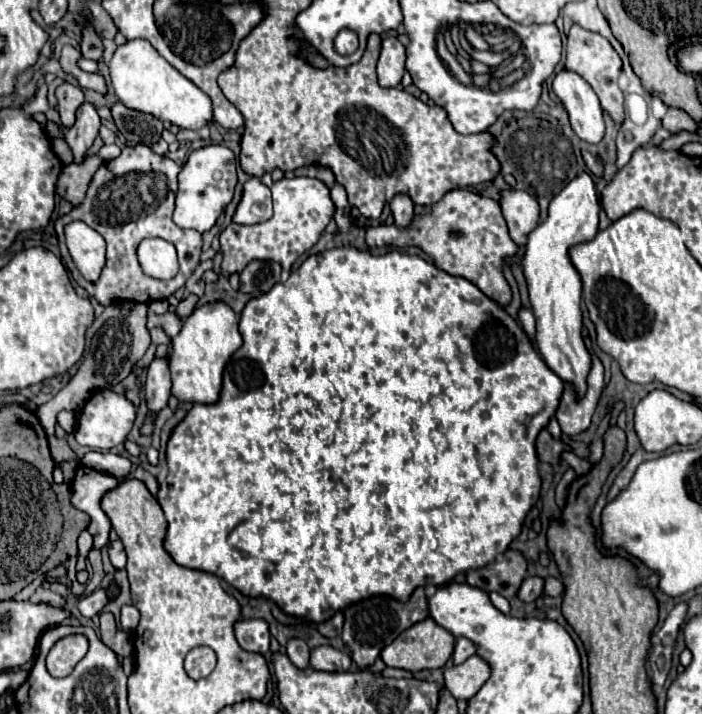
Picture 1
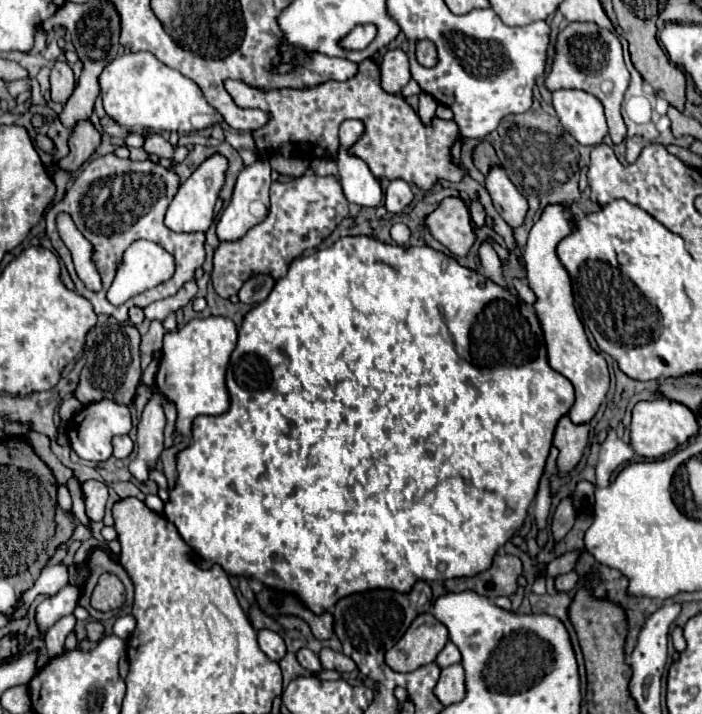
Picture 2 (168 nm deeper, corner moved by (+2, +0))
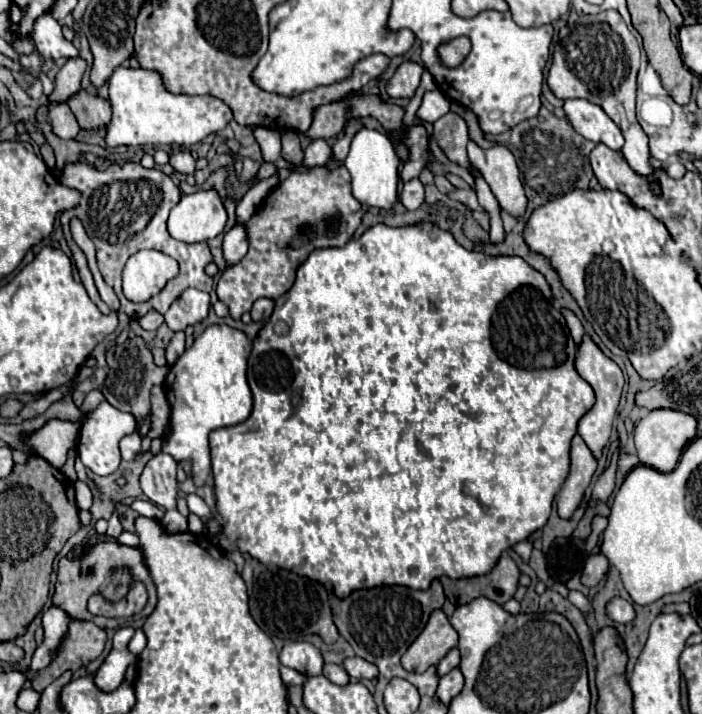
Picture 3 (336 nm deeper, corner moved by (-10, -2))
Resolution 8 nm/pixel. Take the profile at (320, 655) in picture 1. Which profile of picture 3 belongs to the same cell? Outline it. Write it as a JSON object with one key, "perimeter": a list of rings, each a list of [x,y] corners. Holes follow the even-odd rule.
{"perimeter":[[[362,657],[346,659],[346,661],[344,661],[344,669],[348,671],[348,675],[350,675],[354,681],[360,681],[360,679],[376,679],[376,677],[378,677],[376,665],[372,665],[370,661],[364,661]]]}

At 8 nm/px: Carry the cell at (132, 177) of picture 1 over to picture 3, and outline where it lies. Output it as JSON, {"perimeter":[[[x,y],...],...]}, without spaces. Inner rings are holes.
{"perimeter":[[[134,161],[114,163],[106,171],[98,171],[98,169],[94,169],[94,167],[86,165],[86,163],[66,163],[60,169],[58,181],[62,185],[66,185],[66,187],[76,187],[82,193],[80,205],[70,209],[70,211],[64,211],[60,215],[60,223],[62,223],[62,229],[64,229],[64,237],[68,241],[68,247],[72,251],[72,257],[78,263],[78,245],[72,241],[72,235],[70,235],[70,219],[78,217],[82,221],[88,237],[96,245],[100,273],[102,273],[104,281],[108,285],[112,285],[112,289],[116,291],[116,295],[120,299],[120,311],[124,311],[126,315],[134,315],[136,313],[138,317],[142,317],[150,309],[166,313],[168,307],[188,287],[196,287],[196,289],[202,289],[202,291],[210,291],[212,289],[212,277],[206,275],[206,271],[204,271],[206,265],[212,261],[208,245],[206,243],[196,243],[196,245],[180,243],[180,241],[172,239],[168,229],[166,229],[168,213],[180,201],[180,191],[178,191],[178,187],[174,185],[174,181],[168,175],[164,175],[158,169],[144,169],[140,163],[134,163]],[[92,211],[96,215],[98,213],[108,213],[110,217],[108,219],[92,219],[90,221]],[[140,249],[156,249],[156,251],[162,251],[162,253],[174,257],[178,261],[178,265],[180,265],[180,271],[152,299],[148,299],[144,303],[134,303],[134,301],[128,301],[124,297],[122,285],[120,285],[120,275],[122,275],[122,269],[124,269],[124,263],[128,261],[128,257],[134,255]]]}

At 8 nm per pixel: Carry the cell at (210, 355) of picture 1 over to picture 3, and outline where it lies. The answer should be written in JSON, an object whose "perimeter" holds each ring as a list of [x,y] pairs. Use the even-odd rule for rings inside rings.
{"perimeter":[[[210,325],[194,345],[178,357],[166,375],[164,393],[170,403],[170,425],[168,435],[162,441],[162,451],[172,455],[178,463],[192,463],[196,487],[202,487],[212,479],[208,447],[210,431],[238,425],[252,413],[252,391],[246,379],[250,351],[252,343],[242,331],[228,325]]]}

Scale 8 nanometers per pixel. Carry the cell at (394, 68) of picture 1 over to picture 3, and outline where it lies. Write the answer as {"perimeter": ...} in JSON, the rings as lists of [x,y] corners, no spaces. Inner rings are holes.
{"perimeter":[[[406,61],[398,67],[398,71],[394,73],[394,77],[388,81],[386,85],[386,93],[392,99],[410,99],[414,95],[414,91],[420,85],[420,75],[422,75],[422,67],[418,63]]]}

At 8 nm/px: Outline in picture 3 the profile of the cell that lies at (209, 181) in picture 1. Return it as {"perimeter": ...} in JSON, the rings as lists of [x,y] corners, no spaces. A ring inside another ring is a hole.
{"perimeter":[[[198,191],[182,197],[170,211],[168,233],[182,243],[210,241],[226,225],[226,209],[216,191]]]}

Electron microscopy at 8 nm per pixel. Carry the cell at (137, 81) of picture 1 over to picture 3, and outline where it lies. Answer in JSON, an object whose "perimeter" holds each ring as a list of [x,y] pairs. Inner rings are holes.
{"perimeter":[[[118,67],[110,77],[110,103],[112,103],[112,121],[106,125],[104,141],[108,147],[120,145],[172,145],[172,147],[190,147],[200,143],[204,137],[224,129],[232,119],[230,107],[212,97],[190,97],[190,95],[172,95],[164,89],[162,77],[154,71],[142,67]]]}

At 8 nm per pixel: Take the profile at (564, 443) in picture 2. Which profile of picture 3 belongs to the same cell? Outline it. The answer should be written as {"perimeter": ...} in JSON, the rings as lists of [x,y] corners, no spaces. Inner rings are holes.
{"perimeter":[[[574,435],[574,439],[572,439],[570,459],[572,459],[570,473],[558,493],[558,503],[556,503],[558,515],[562,519],[570,519],[574,515],[574,511],[580,505],[582,495],[588,489],[592,475],[596,471],[596,459],[580,435]]]}

